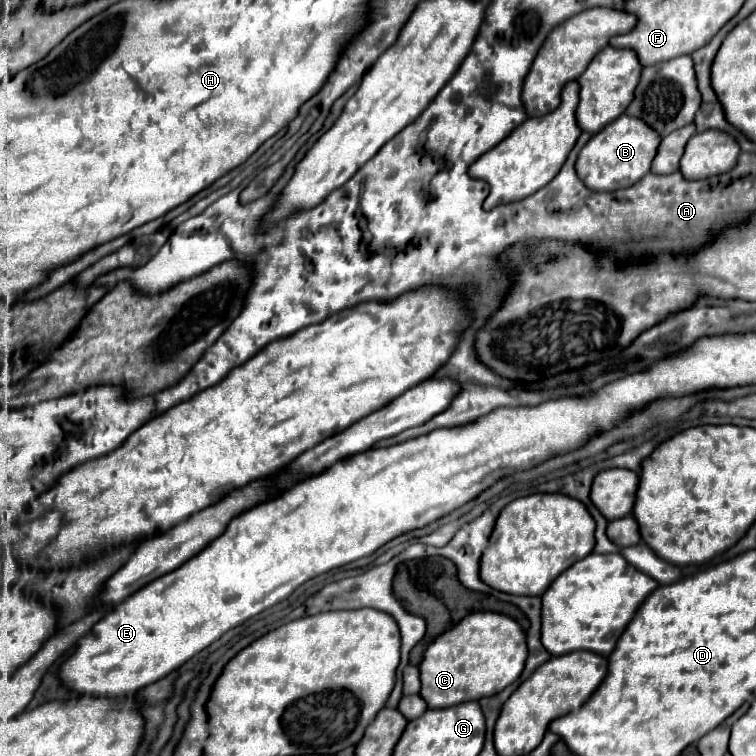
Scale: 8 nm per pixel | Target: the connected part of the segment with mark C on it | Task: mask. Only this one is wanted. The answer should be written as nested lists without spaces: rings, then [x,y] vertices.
[[[471,612],[459,624],[439,634],[423,652],[419,694],[429,708],[449,708],[461,702],[481,700],[515,682],[525,658],[525,634],[515,620],[497,612]]]

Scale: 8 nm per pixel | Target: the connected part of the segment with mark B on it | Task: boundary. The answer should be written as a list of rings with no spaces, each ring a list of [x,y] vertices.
[[[623,114],[607,124],[607,128],[593,134],[591,140],[583,146],[575,162],[577,176],[583,184],[587,184],[587,188],[597,192],[615,192],[621,188],[629,188],[649,172],[659,142],[661,138],[655,136],[655,132],[647,128],[647,124],[631,120],[631,116]]]

